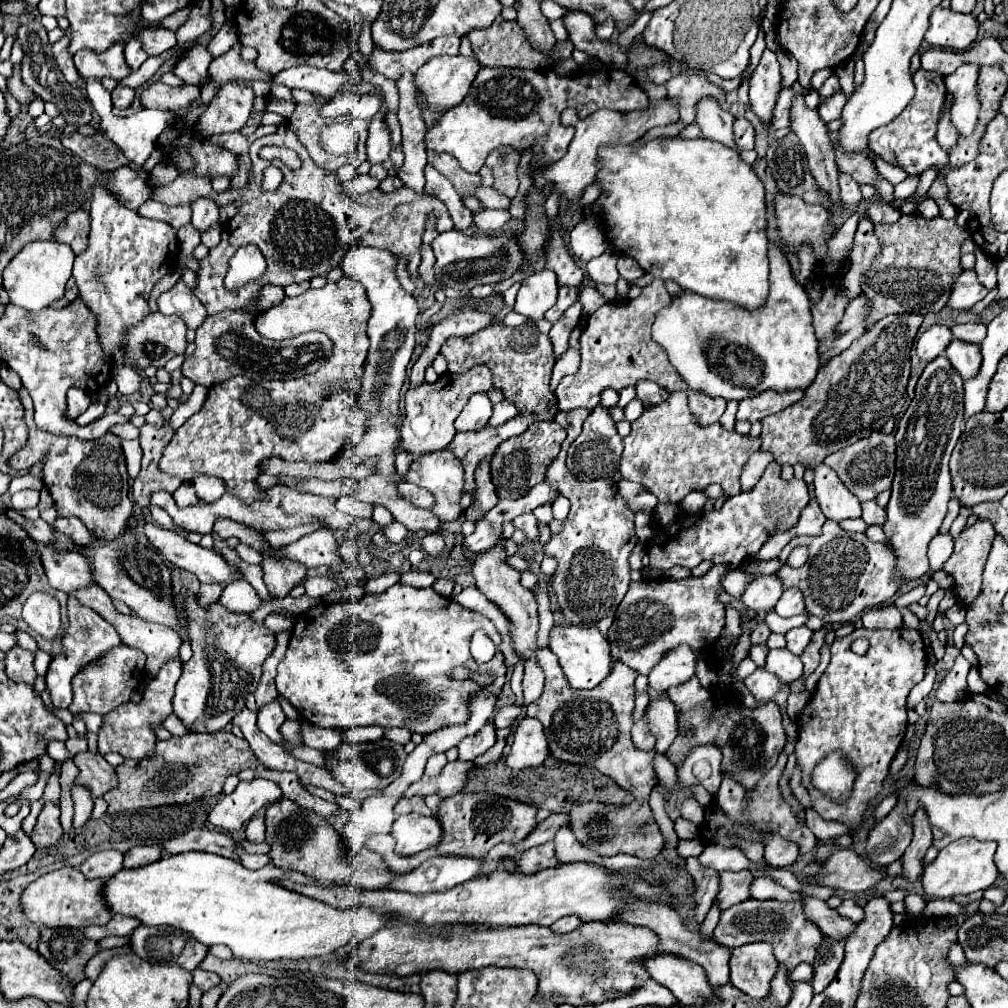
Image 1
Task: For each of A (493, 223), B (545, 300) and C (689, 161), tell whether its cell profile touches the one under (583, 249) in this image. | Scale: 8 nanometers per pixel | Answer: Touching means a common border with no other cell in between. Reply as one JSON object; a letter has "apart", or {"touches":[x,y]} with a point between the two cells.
{"A":"apart","B":"apart","C":{"touches":[603,229]}}

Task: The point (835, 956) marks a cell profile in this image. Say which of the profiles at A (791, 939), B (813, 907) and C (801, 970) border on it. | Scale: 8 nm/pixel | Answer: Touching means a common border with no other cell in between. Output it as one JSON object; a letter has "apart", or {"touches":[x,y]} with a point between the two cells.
{"A":{"touches":[817,949]},"B":{"touches":[834,939]},"C":{"touches":[812,973]}}

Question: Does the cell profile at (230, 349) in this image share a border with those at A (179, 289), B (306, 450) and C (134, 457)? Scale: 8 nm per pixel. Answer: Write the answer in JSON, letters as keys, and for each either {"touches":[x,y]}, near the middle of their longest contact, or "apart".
{"A":{"touches":[202,322]},"B":{"touches":[293,337]},"C":"apart"}

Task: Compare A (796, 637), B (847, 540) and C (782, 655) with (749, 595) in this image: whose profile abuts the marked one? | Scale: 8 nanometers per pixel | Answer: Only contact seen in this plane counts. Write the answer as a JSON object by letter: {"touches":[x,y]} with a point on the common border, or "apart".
{"A":"apart","B":{"touches":[780,580]},"C":"apart"}

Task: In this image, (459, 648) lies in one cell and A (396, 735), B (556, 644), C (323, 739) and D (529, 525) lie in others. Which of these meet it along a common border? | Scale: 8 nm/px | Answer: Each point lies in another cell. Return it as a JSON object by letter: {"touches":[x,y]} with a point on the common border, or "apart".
{"A":{"touches":[400,727]},"B":"apart","C":{"touches":[322,727]},"D":"apart"}

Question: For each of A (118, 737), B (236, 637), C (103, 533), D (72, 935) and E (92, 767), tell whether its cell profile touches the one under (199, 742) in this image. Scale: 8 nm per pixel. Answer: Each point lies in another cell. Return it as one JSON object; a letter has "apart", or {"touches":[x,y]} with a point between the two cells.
{"A":{"touches":[146,756]},"B":{"touches":[206,732]},"C":"apart","D":"apart","E":{"touches":[117,782]}}

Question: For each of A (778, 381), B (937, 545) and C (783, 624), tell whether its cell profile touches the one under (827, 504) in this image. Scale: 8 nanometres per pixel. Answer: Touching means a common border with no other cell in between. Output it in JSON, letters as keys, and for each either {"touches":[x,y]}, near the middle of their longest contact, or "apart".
{"A":"apart","B":"apart","C":"apart"}

